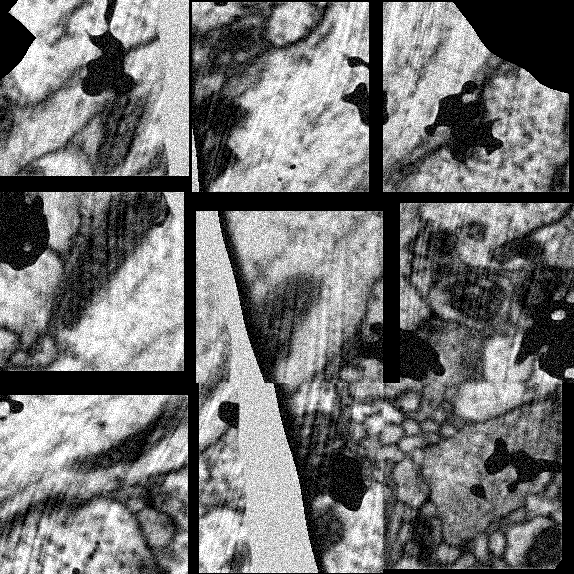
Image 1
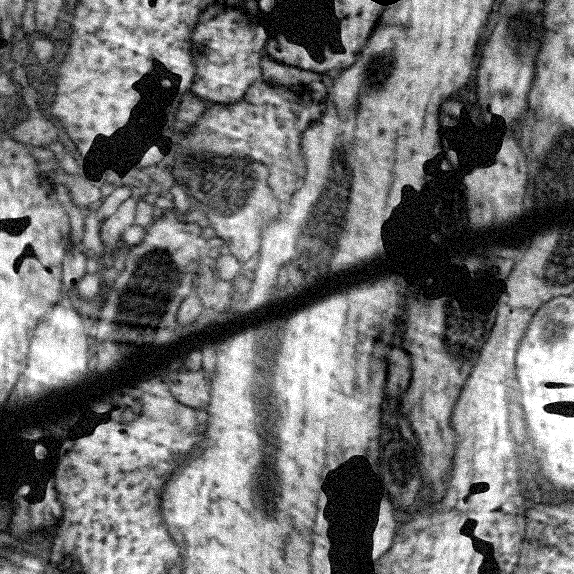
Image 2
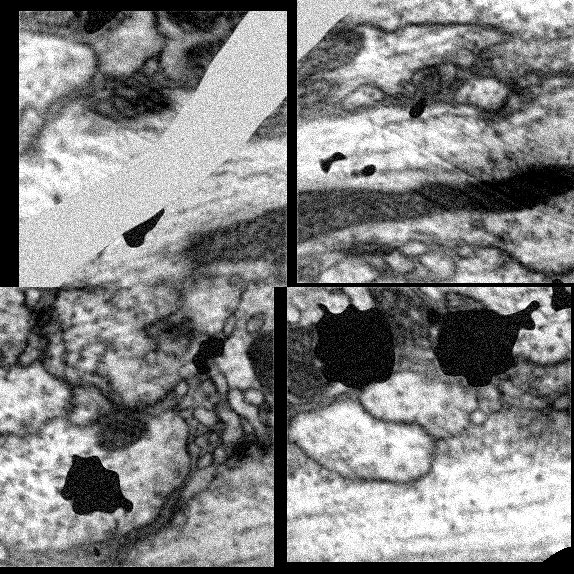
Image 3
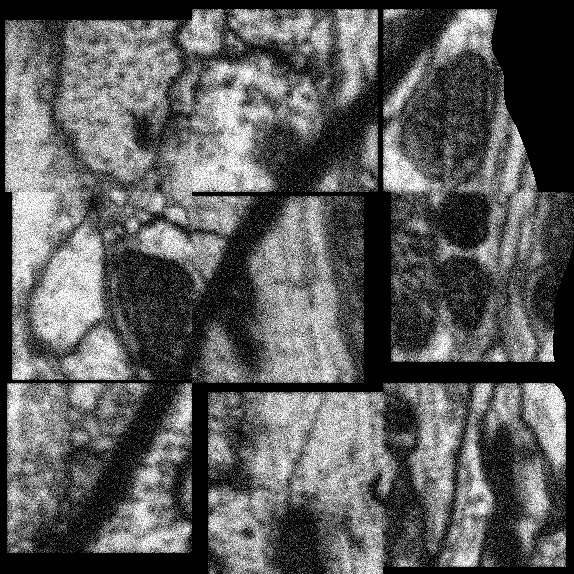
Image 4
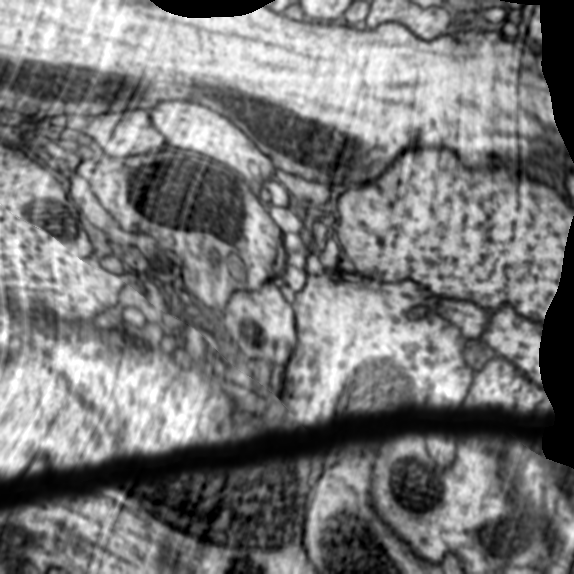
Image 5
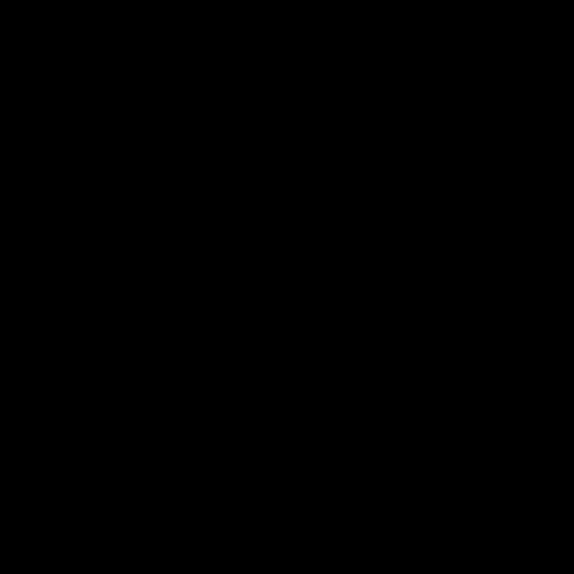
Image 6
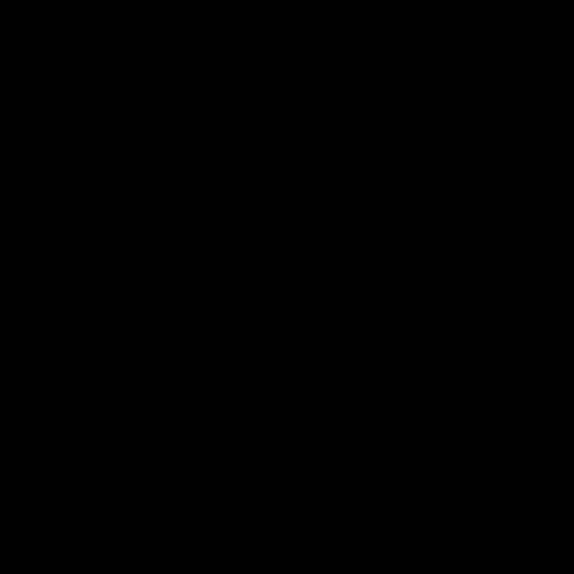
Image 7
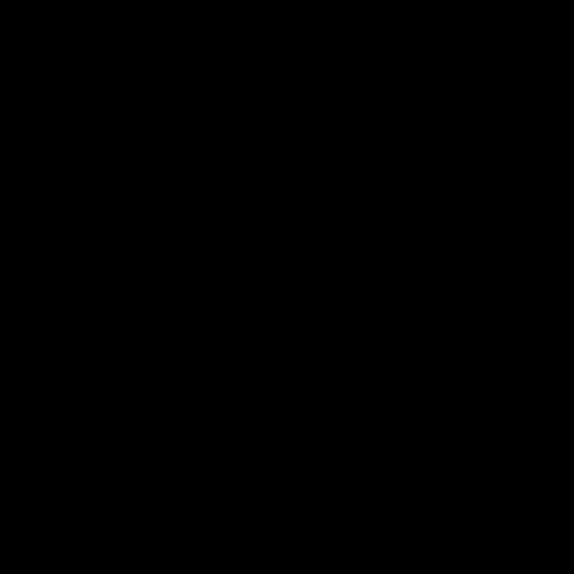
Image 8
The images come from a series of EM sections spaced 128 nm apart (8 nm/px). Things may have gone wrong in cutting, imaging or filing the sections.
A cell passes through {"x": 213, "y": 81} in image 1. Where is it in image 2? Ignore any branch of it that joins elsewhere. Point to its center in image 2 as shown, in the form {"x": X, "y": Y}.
{"x": 399, "y": 367}

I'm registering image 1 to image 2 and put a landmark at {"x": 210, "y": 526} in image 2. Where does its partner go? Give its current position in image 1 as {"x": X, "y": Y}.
{"x": 445, "y": 85}

